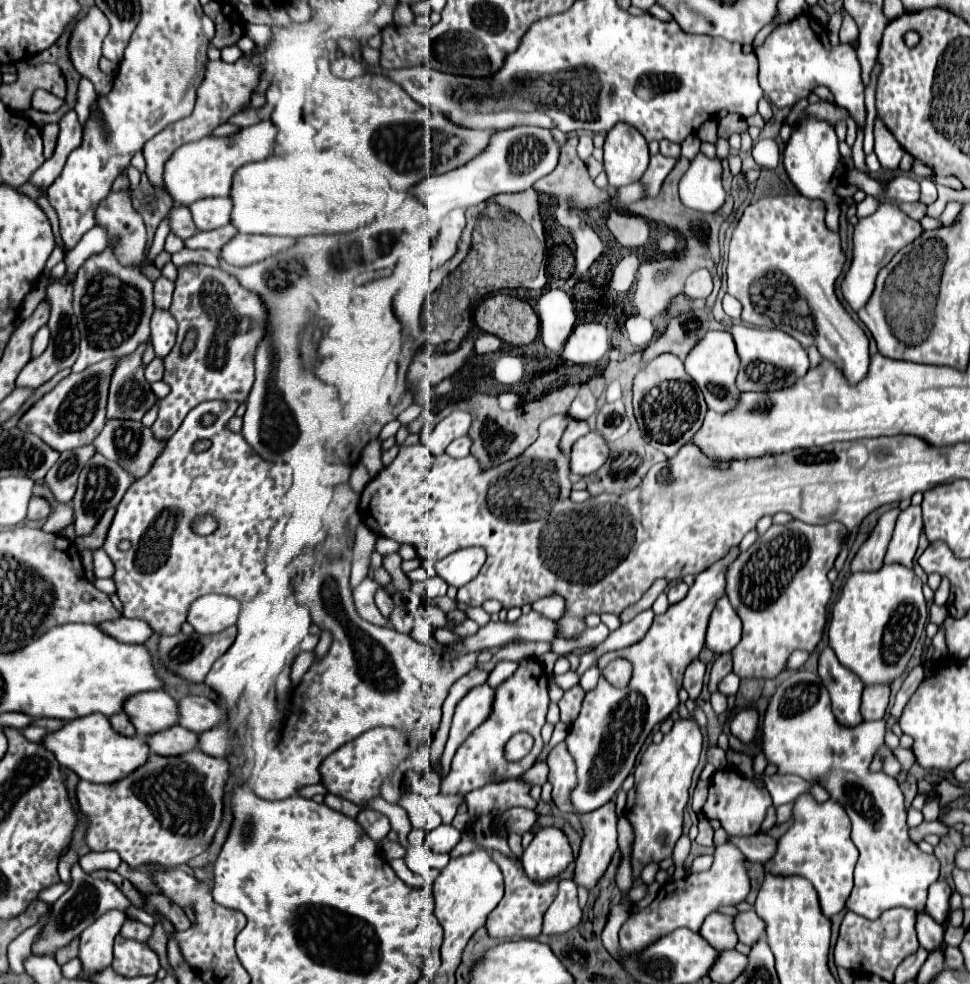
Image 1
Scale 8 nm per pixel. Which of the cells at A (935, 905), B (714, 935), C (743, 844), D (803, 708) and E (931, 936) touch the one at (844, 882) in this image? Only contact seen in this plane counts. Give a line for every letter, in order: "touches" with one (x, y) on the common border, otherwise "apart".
A: apart
B: apart
C: touches (773, 853)
D: touches (851, 842)
E: apart

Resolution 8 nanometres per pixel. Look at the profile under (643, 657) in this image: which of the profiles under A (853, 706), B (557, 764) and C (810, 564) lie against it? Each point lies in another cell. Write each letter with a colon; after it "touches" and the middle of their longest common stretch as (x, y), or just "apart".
A: apart
B: touches (576, 774)
C: touches (726, 570)

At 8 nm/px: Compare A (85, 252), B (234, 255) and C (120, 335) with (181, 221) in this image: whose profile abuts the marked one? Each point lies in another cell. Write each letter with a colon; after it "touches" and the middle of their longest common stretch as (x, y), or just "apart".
A: apart
B: apart
C: apart

